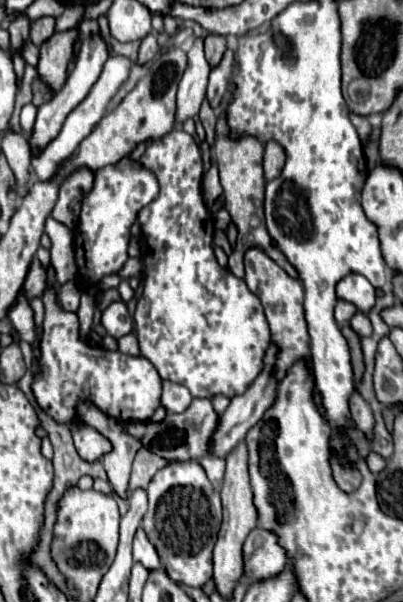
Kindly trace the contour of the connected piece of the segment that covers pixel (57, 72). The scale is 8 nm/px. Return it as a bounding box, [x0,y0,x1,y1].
[36,27,80,91]

